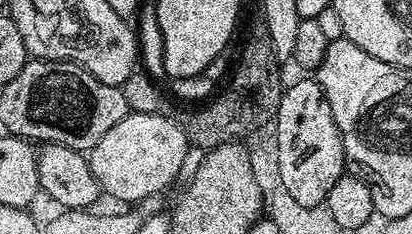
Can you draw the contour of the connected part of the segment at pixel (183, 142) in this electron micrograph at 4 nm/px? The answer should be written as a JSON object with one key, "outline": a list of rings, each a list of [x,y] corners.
{"outline":[[[129,112],[122,123],[114,123],[87,154],[90,171],[107,196],[109,193],[116,201],[139,203],[163,194],[163,189],[180,177],[182,159],[186,159],[190,142],[180,124],[164,116],[163,112]]]}

